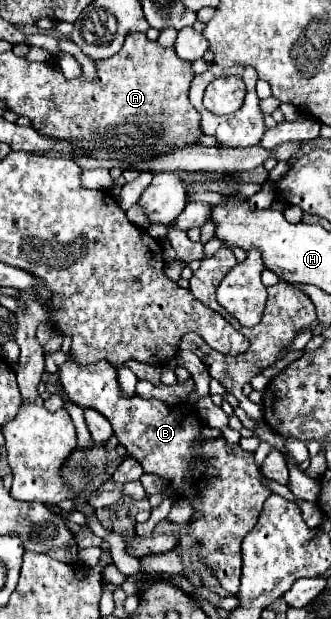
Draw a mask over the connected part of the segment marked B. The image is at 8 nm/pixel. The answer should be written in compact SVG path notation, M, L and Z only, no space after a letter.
M66 361L60 367L60 383L64 387L64 393L76 405L92 407L110 421L118 443L124 445L128 455L134 457L144 467L144 473L154 473L158 477L166 477L170 481L170 487L176 491L176 495L186 497L192 503L194 513L202 515L202 517L192 519L192 523L188 527L188 535L198 541L198 545L200 545L198 557L204 563L204 567L208 571L212 571L212 575L218 579L218 583L228 593L236 595L238 587L240 587L240 571L242 571L242 555L240 555L242 537L256 525L262 505L268 499L268 495L272 493L268 489L268 485L264 483L264 475L262 475L260 467L254 461L254 453L244 451L240 445L228 447L224 437L202 441L200 431L202 431L204 423L192 405L184 405L184 403L168 405L164 401L142 399L138 395L132 395L132 399L128 399L128 395L124 395L120 391L120 383L116 383L116 367L112 367L108 361L98 361L98 363L86 365L86 367L82 367L74 361Z

